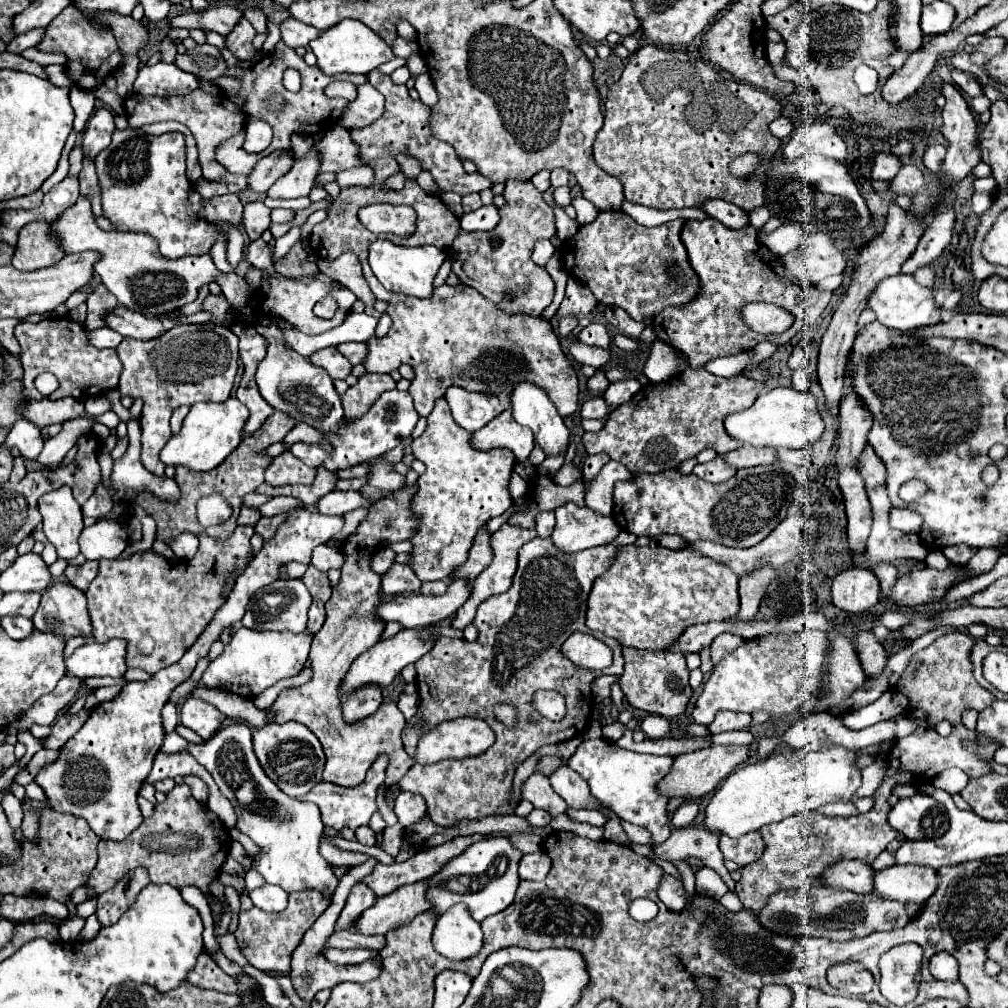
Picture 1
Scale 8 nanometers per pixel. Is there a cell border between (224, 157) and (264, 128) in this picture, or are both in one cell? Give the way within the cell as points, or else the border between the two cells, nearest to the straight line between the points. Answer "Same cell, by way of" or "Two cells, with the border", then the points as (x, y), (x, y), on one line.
Two cells, with the border (245, 128), (246, 136), (243, 144), (244, 149), (248, 153), (266, 152)

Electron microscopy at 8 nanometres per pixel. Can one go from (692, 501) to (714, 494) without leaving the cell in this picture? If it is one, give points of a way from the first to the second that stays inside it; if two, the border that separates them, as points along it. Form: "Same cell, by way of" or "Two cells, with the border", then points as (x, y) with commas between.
Same cell, by way of (706, 501)

